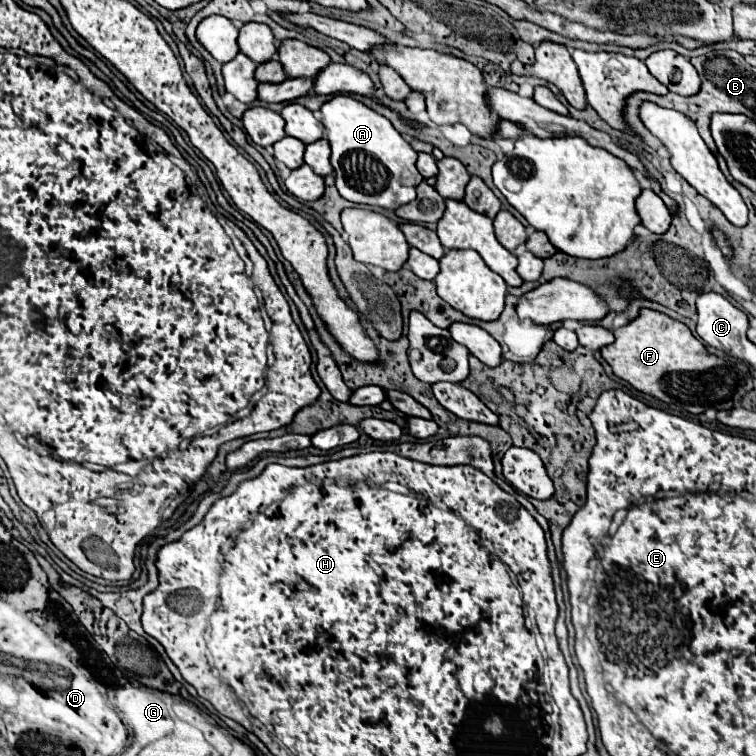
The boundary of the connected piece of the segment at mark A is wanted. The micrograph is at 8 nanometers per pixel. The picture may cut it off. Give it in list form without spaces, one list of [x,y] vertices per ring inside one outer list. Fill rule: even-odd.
[[[335,96],[321,108],[321,124],[325,126],[325,138],[331,146],[331,166],[337,178],[335,186],[345,200],[397,210],[415,198],[415,186],[403,186],[401,174],[409,170],[415,180],[421,180],[415,168],[417,152],[385,116],[373,112],[353,96]]]

